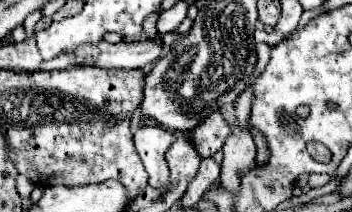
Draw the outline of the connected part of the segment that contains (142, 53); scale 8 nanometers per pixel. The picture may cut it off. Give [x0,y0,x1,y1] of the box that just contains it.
[40,36,162,70]

